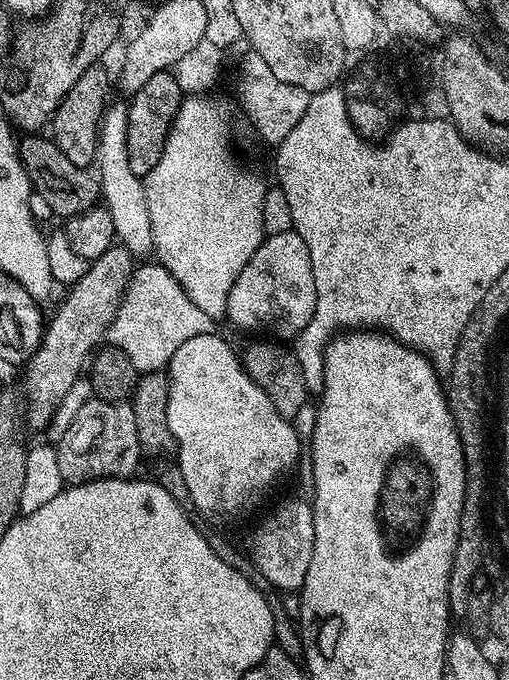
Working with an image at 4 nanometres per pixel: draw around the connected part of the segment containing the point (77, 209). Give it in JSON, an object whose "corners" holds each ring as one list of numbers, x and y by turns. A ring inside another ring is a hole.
{"corners":[[28,134,19,141,18,151,22,165,29,174,31,185,36,189,37,195,43,197,43,202,62,220,72,219,89,209,95,207,101,199,99,179,79,164,70,162,51,141,42,139,38,134]]}

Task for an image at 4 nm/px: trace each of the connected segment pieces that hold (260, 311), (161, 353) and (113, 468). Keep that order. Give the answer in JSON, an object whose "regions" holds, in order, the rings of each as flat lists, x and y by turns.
{"regions":[[[287,228,265,237,250,262,243,267,227,296,225,315,238,328,266,330,276,327,278,335,294,338,309,324,315,305,309,252,295,229]],[[159,262,151,263,141,272,139,269,138,275,127,285,111,317,112,325,110,320,106,328,107,343,122,350,122,354,130,358,140,374,161,371,172,359,178,346,182,346,182,342,209,335,214,324,213,316,206,314,206,310,198,310,198,306,190,302,180,283]],[[91,398,84,408,78,410,74,420,65,434,55,445,58,458,58,470,62,474,65,485,89,484,92,480,127,480,137,475,136,467,142,461,138,430,134,426,132,405,128,402,111,404,105,400]]]}

